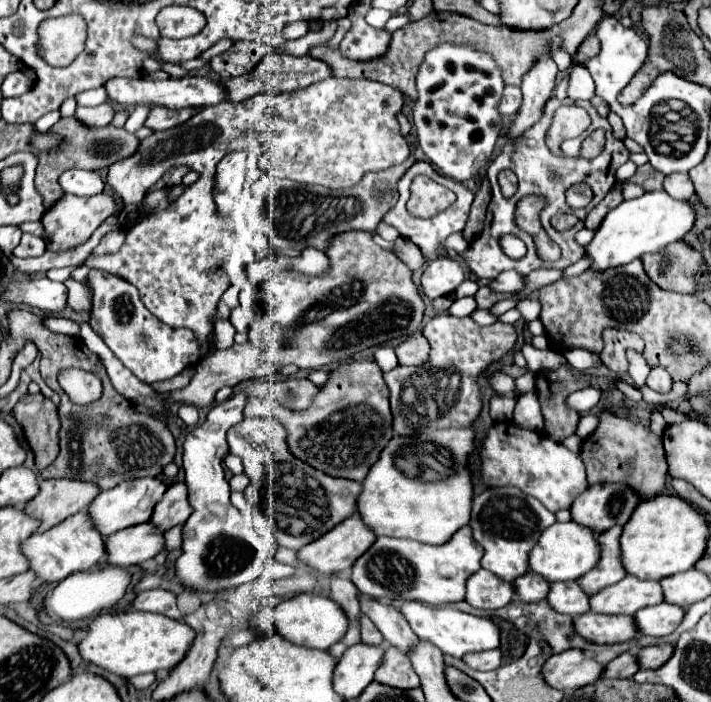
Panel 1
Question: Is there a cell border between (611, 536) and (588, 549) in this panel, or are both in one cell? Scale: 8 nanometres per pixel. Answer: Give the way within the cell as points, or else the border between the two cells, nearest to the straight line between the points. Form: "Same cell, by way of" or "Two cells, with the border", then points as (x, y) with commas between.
Two cells, with the border (577, 580), (593, 569), (597, 561), (599, 561), (600, 549), (596, 534)

